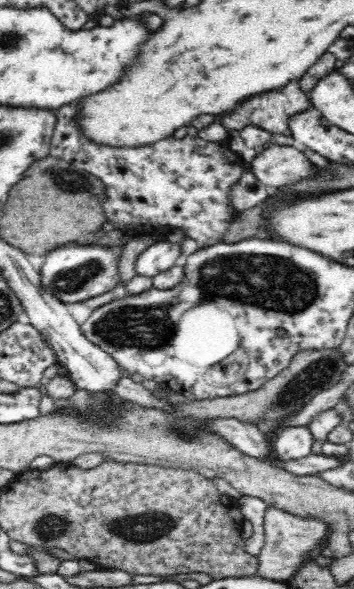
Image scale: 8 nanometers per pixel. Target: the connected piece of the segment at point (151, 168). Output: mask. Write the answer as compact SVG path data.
M65 105L57 113L57 129L51 141L50 155L56 159L63 159L71 163L72 167L91 173L98 177L105 187L105 201L101 203L102 212L106 221L124 231L135 231L141 227L149 229L173 230L180 229L184 239L193 239L198 247L205 248L217 243L225 243L225 235L229 233L229 227L238 215L232 192L234 191L244 171L244 164L228 145L227 138L216 143L209 143L198 136L186 135L182 139L167 135L151 145L139 145L139 147L112 147L101 145L97 141L91 141L85 137L81 127L81 109L79 105Z

